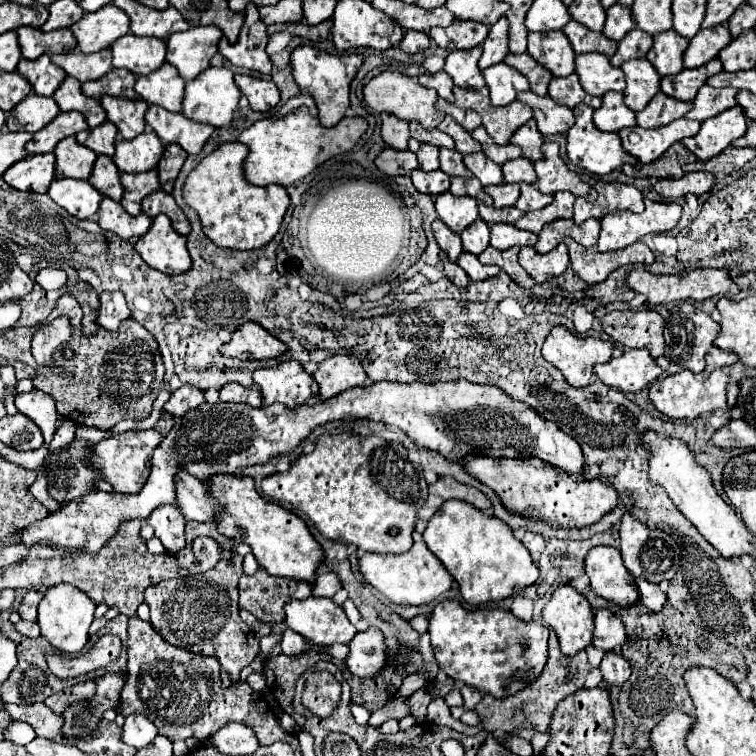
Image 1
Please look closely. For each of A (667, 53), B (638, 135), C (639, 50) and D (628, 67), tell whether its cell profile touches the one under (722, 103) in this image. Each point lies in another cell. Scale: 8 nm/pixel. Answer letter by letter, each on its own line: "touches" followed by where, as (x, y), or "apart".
A: apart
B: touches (692, 119)
C: apart
D: apart

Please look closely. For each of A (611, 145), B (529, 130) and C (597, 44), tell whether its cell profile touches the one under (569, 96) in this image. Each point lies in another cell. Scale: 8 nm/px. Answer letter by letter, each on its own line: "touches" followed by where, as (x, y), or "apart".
A: touches (585, 103)
B: apart
C: apart

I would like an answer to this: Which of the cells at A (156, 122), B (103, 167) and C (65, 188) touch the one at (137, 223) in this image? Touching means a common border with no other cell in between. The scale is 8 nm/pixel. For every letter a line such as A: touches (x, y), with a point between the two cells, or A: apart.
A: apart
B: touches (111, 199)
C: touches (99, 204)

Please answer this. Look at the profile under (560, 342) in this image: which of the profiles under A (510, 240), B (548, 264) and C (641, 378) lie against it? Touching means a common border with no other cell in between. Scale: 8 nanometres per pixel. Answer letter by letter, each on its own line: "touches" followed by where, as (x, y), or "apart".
A: apart
B: apart
C: touches (600, 363)

